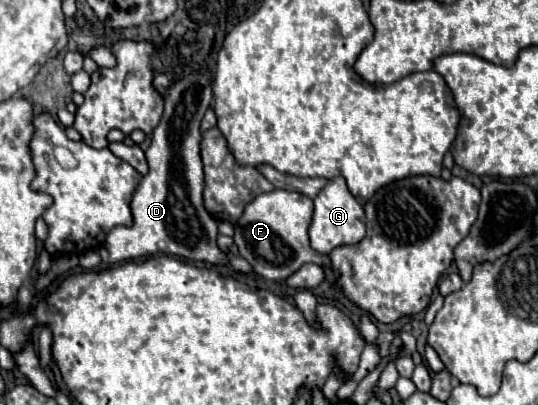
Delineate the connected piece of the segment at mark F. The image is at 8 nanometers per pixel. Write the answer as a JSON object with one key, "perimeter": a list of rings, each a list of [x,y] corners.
{"perimeter":[[[273,189],[257,195],[235,225],[235,245],[239,255],[249,261],[253,271],[271,281],[283,281],[305,263],[317,263],[333,270],[328,255],[321,255],[309,245],[309,221],[313,215],[313,201],[297,191]]]}

